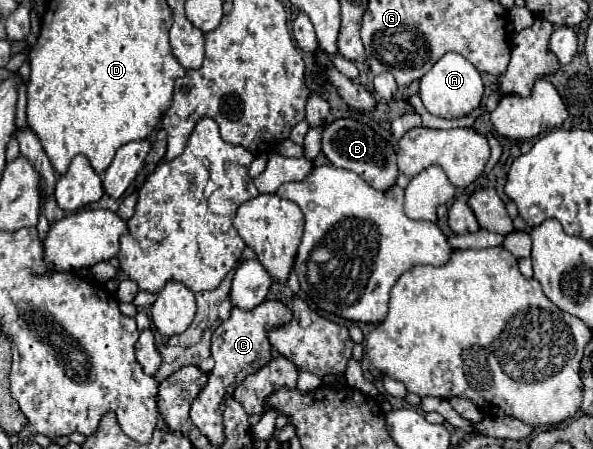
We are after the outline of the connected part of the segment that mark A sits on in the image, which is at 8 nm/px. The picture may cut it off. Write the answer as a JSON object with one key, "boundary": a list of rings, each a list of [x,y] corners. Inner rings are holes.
{"boundary":[[[448,52],[444,54],[430,72],[420,80],[420,98],[426,110],[438,118],[462,118],[476,110],[484,96],[484,82],[480,72],[462,56]]]}

